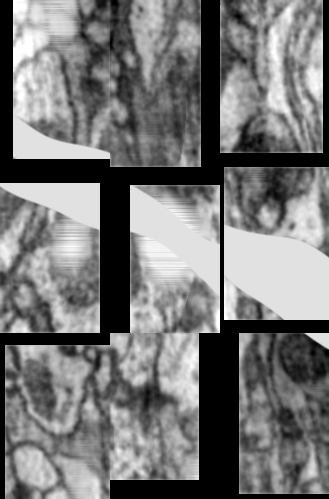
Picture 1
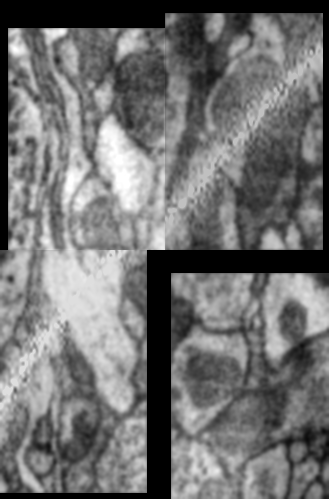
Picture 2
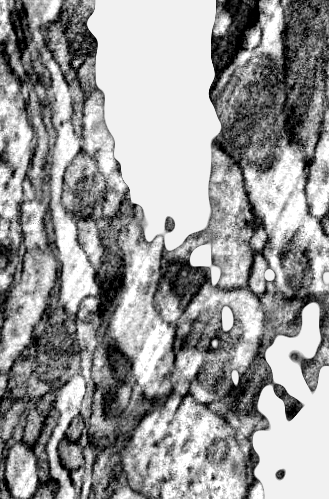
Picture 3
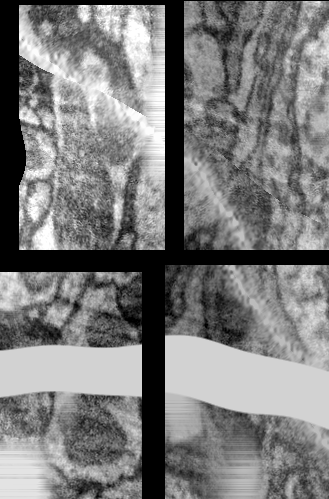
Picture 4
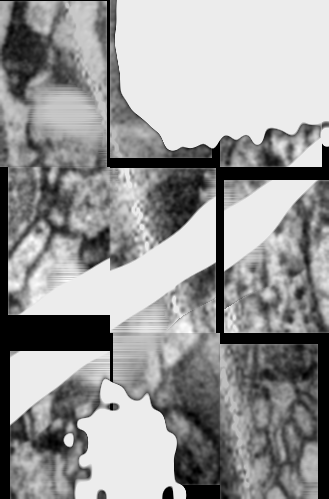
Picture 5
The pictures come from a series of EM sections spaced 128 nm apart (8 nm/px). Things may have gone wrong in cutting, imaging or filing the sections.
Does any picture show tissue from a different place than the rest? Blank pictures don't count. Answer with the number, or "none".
none

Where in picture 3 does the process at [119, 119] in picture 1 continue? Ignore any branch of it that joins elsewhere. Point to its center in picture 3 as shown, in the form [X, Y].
[244, 113]

